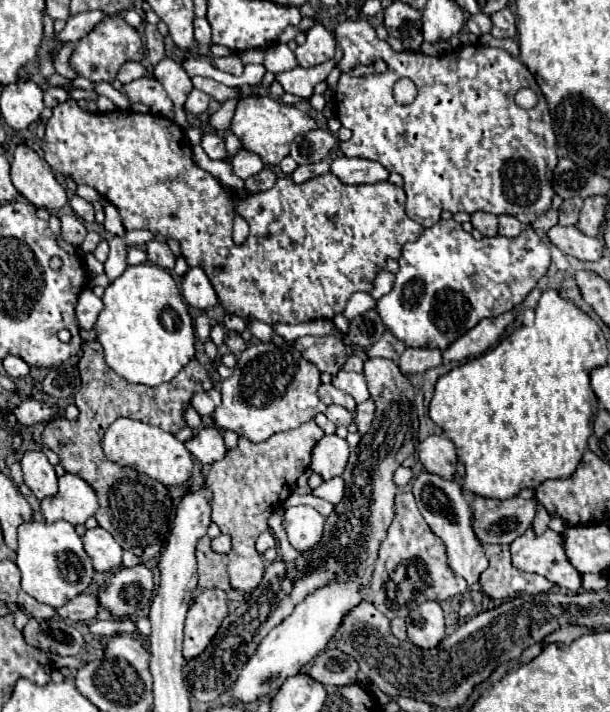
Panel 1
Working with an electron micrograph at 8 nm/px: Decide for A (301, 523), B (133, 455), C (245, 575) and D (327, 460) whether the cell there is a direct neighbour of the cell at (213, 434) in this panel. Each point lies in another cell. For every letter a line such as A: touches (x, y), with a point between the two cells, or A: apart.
A: apart
B: touches (188, 451)
C: touches (219, 459)
D: apart

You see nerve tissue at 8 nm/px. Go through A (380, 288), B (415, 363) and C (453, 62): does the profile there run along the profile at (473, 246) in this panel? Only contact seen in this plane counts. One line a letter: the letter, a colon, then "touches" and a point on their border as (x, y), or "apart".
A: touches (389, 291)
B: touches (426, 346)
C: touches (433, 225)

